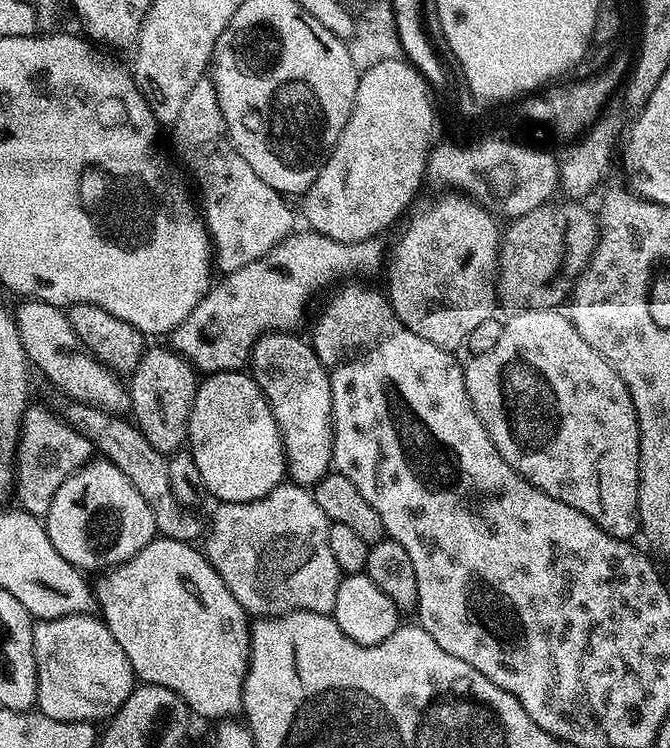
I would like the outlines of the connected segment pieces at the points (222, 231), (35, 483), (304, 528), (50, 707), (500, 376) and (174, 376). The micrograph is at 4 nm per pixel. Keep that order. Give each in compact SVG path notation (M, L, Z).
M212 79L194 82L194 90L190 90L186 102L182 102L182 110L178 110L178 118L171 125L170 132L181 162L188 167L187 175L196 179L198 204L202 209L204 226L208 230L215 267L221 273L242 270L242 266L258 262L270 254L278 242L292 235L292 223L296 216L291 206L284 201L287 200L285 193L266 186L266 182L254 174L250 162L238 154L228 137L226 118L222 118L218 90Z
M33 403L24 411L20 440L16 443L14 457L15 503L32 516L47 517L48 507L62 482L77 472L83 464L93 459L92 443L74 426L70 426L63 415L51 412L44 404Z
M285 482L260 500L233 504L220 502L215 507L216 513L212 516L212 524L210 520L202 548L222 582L226 582L226 590L238 598L249 617L281 616L287 612L331 613L342 573L330 551L330 521L305 485Z
M85 614L41 620L32 633L39 712L62 722L104 722L126 702L134 687L132 667L103 619Z
M543 308L542 310L518 312L509 317L508 321L506 319L503 321L498 342L494 342L494 346L490 350L486 350L486 354L471 357L467 361L469 364L463 365L468 397L482 426L486 426L498 454L502 454L502 458L506 458L506 462L521 478L530 481L538 490L550 494L550 498L558 498L558 502L566 502L566 506L574 506L574 510L582 510L582 514L586 514L586 518L594 521L608 536L613 536L616 540L631 541L632 535L636 536L641 531L640 507L638 506L640 427L634 410L634 402L630 398L630 390L626 390L626 382L622 382L622 378L618 378L614 366L610 366L610 362L606 362L606 358L602 358L602 354L598 354L598 350L594 350L590 346L586 346L586 342L582 342L582 334L578 334L578 330L574 330L572 321L563 311L555 308Z
M149 347L130 376L132 394L131 415L142 435L154 446L154 450L165 454L181 451L188 439L188 419L196 397L198 373L190 361L173 352L171 347Z

